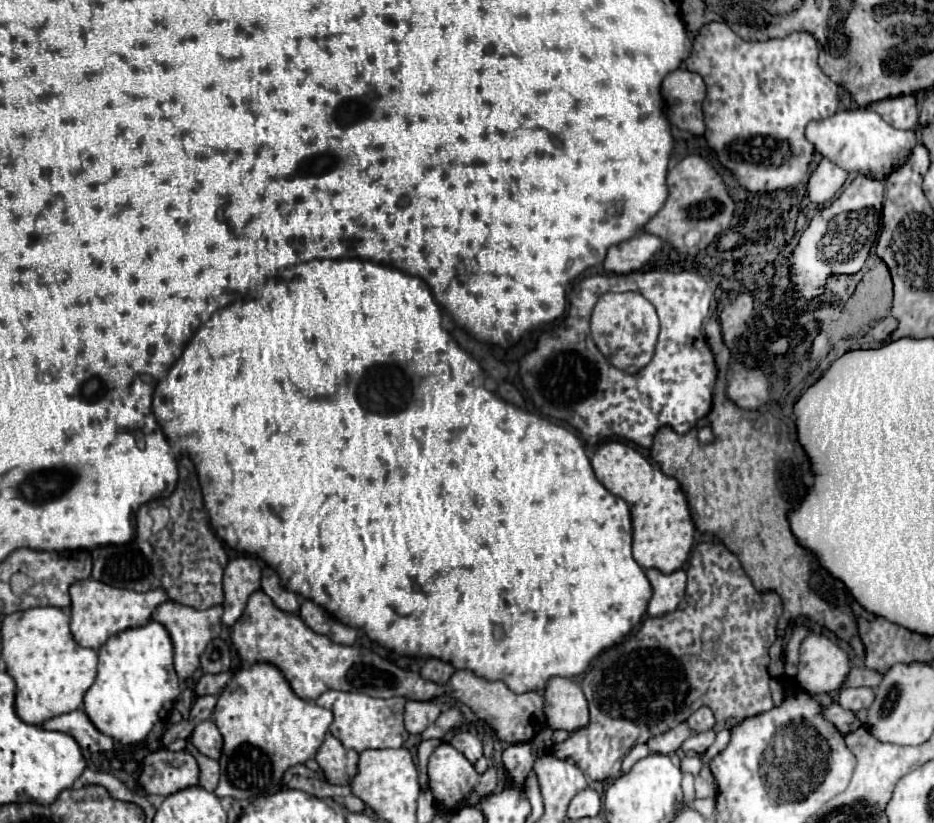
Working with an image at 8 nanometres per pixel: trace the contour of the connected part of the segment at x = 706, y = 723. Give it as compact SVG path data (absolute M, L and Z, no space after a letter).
M701 706L697 712L693 712L687 720L687 724L691 726L691 730L695 732L705 732L705 730L711 730L715 726L715 716L711 712L711 708L707 706Z

